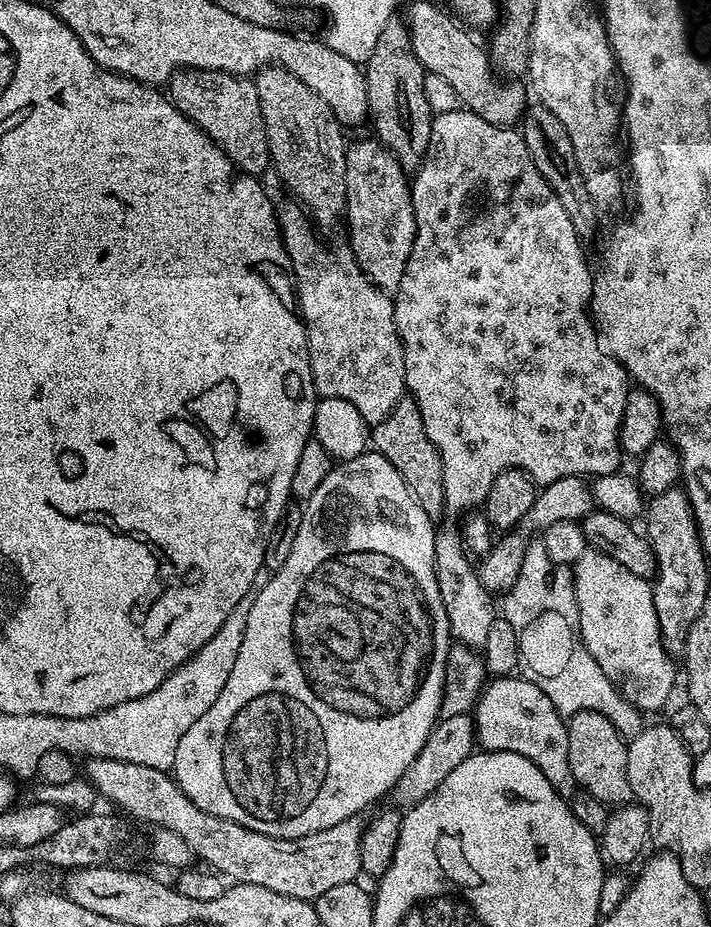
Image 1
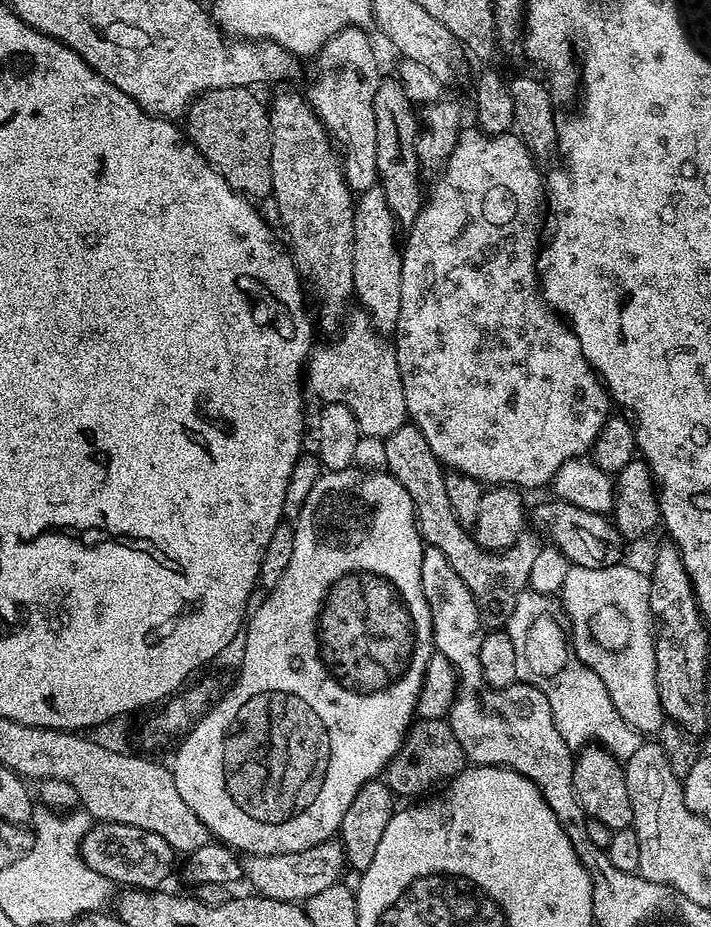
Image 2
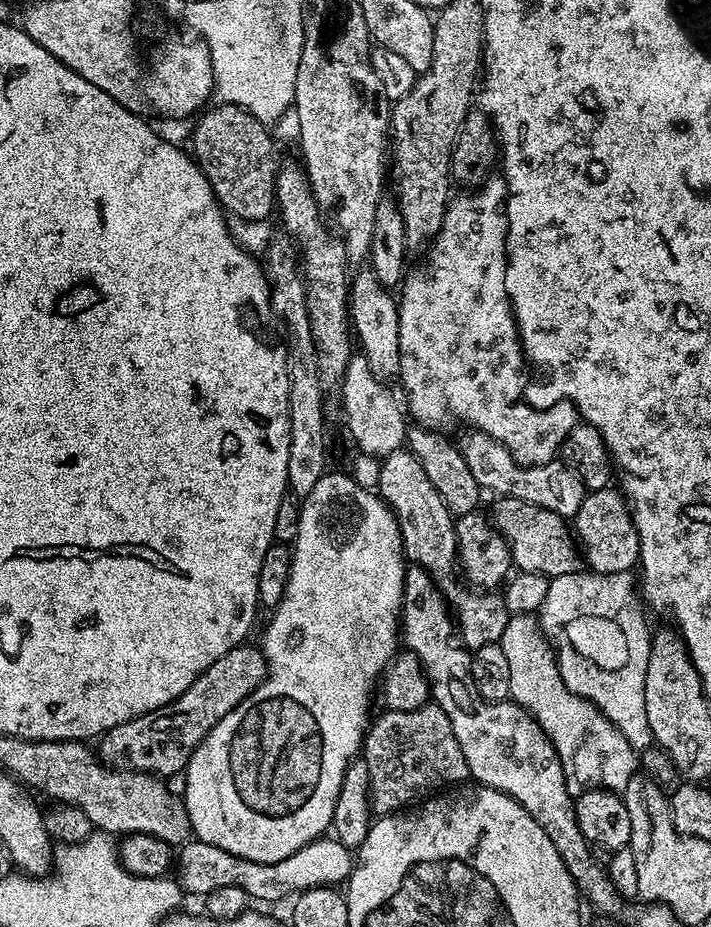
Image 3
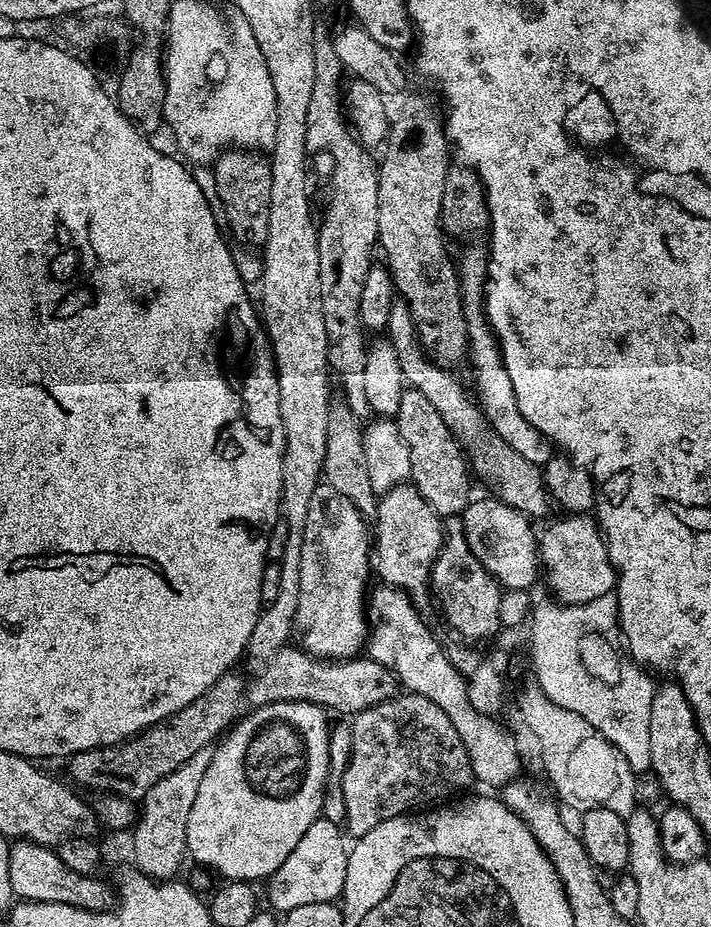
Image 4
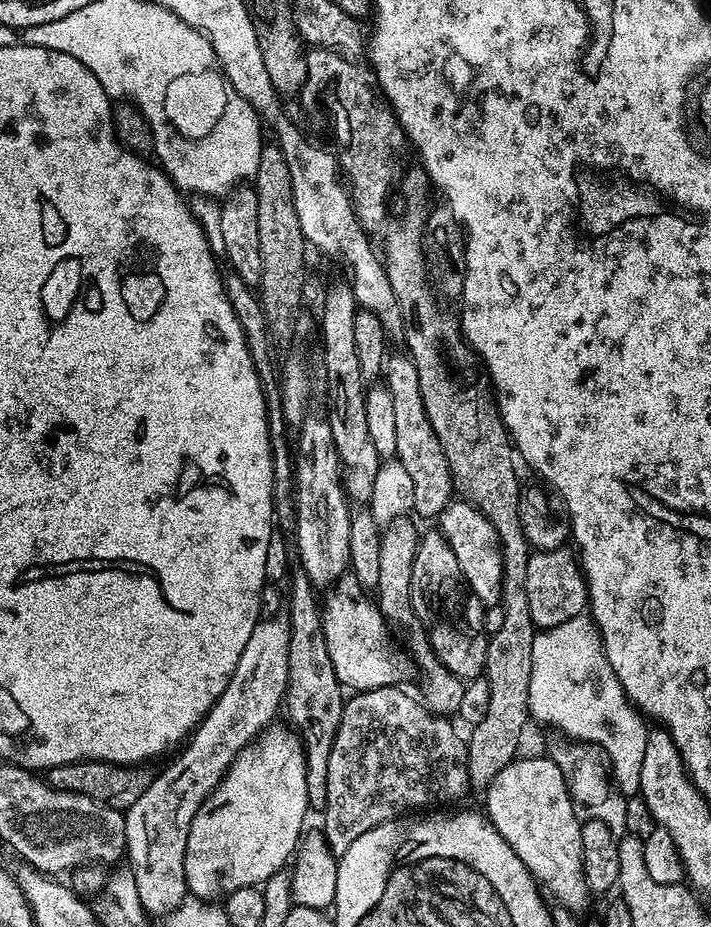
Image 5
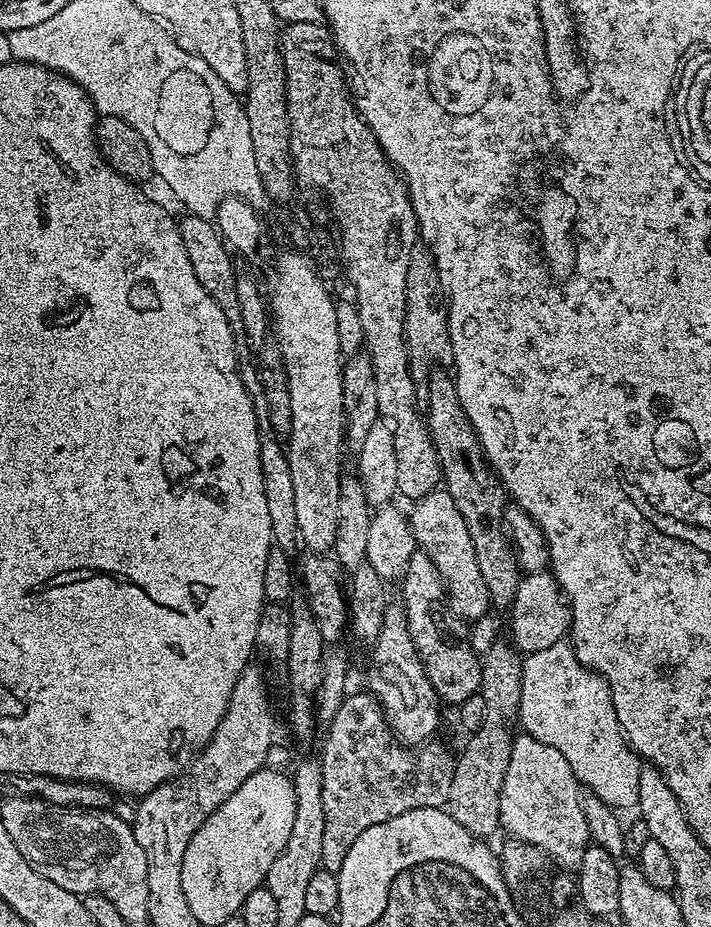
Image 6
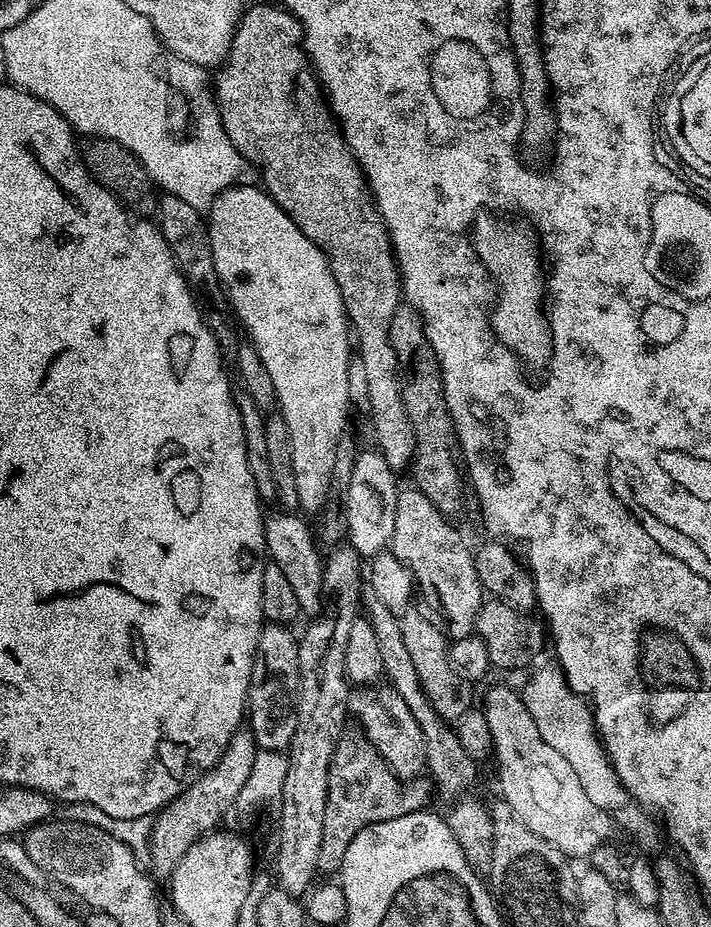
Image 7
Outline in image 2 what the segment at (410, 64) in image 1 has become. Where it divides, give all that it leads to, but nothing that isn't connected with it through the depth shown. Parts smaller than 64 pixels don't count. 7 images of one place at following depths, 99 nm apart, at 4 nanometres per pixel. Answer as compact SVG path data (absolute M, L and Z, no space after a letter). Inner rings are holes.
M396 78L381 79L378 94L374 94L374 122L378 130L376 139L376 179L390 214L394 214L401 229L411 228L418 218L422 203L420 175L422 169L418 158L418 134L422 131L414 103L407 97L406 90Z

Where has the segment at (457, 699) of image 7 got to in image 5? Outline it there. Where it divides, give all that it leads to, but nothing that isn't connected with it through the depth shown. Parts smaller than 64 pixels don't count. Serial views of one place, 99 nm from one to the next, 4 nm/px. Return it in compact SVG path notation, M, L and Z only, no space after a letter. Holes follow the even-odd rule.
M432 526L425 536L423 533L417 539L410 598L412 616L426 625L432 641L432 652L440 660L440 665L457 681L481 679L486 666L489 637L484 630L486 605L472 592L458 566L458 558L454 558L454 550L450 550L450 542L446 542L439 527Z

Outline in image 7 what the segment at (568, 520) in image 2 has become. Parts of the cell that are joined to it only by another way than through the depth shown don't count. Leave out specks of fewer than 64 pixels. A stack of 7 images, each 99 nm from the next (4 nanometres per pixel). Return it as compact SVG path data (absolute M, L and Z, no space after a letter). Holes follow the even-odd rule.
M405 487L398 498L398 510L394 510L394 534L390 550L412 571L413 581L418 585L419 591L421 588L424 592L432 591L436 595L445 618L449 620L448 628L446 624L447 635L455 641L473 635L479 610L486 600L486 593L480 585L473 553L470 548L468 552L459 530L448 520L451 519L445 513L440 512L438 506L430 502L430 498L426 498L426 494L422 494L419 488Z

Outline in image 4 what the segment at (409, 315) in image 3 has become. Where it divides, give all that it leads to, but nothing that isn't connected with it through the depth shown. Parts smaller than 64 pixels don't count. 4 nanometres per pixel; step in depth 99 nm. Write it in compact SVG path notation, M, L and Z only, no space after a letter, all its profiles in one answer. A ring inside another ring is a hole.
M483 247L468 248L464 252L464 257L459 257L458 271L460 274L460 286L464 302L464 317L468 323L468 351L470 353L470 364L472 360L472 372L476 375L475 399L488 421L488 426L493 429L506 445L512 447L526 462L543 466L554 454L553 445L544 439L544 435L526 418L520 416L518 402L514 398L514 386L510 382L510 374L506 374L504 358L500 354L500 346L492 328L488 325L488 318L484 315L484 290L486 287L486 277L488 275L488 260Z

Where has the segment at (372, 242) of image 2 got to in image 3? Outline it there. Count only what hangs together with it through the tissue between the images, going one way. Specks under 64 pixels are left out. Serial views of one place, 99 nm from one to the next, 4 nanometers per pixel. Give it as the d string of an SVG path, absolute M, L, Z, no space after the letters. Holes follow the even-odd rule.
M360 270L351 279L348 296L348 311L352 322L352 332L358 341L359 351L366 358L370 370L382 382L388 382L400 374L400 335L398 334L398 318L400 310L398 300L389 289L378 282L378 278L370 270Z

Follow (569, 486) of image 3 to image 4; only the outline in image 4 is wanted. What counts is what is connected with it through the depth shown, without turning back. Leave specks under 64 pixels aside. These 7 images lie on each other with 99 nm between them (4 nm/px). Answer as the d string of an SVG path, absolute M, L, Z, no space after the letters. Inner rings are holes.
M401 300L393 301L391 306L386 338L398 354L398 362L401 363L405 383L418 390L433 403L434 410L441 415L447 428L457 438L473 475L475 477L477 475L490 484L495 490L493 492L495 497L504 504L518 509L530 518L544 515L548 508L550 509L550 502L546 495L543 471L539 465L526 462L526 458L523 458L512 447L507 446L505 440L488 426L488 421L479 405L469 393L466 394L449 369L442 368L428 359L427 352L417 338L416 327L408 305Z

